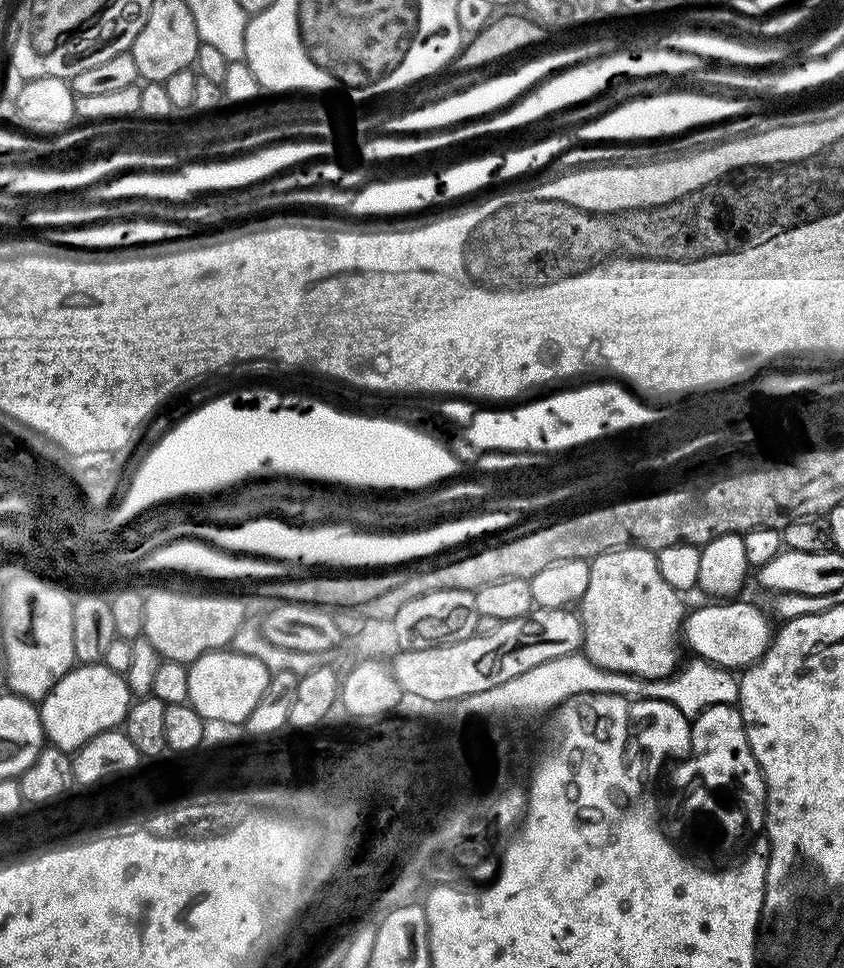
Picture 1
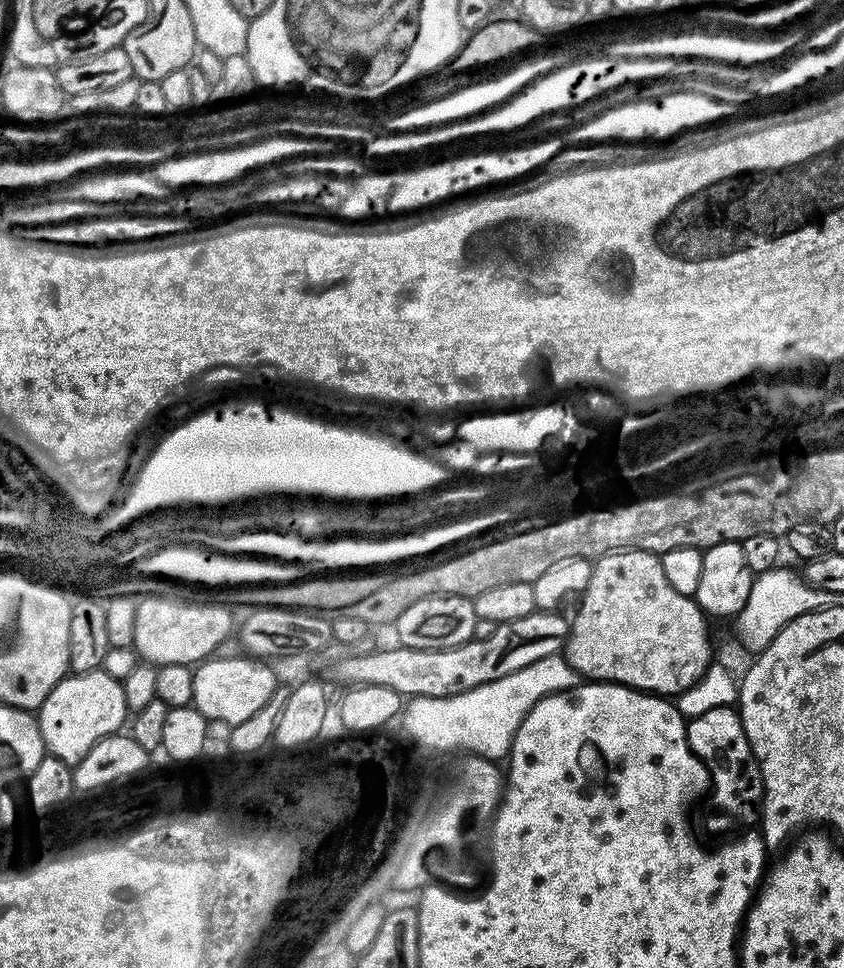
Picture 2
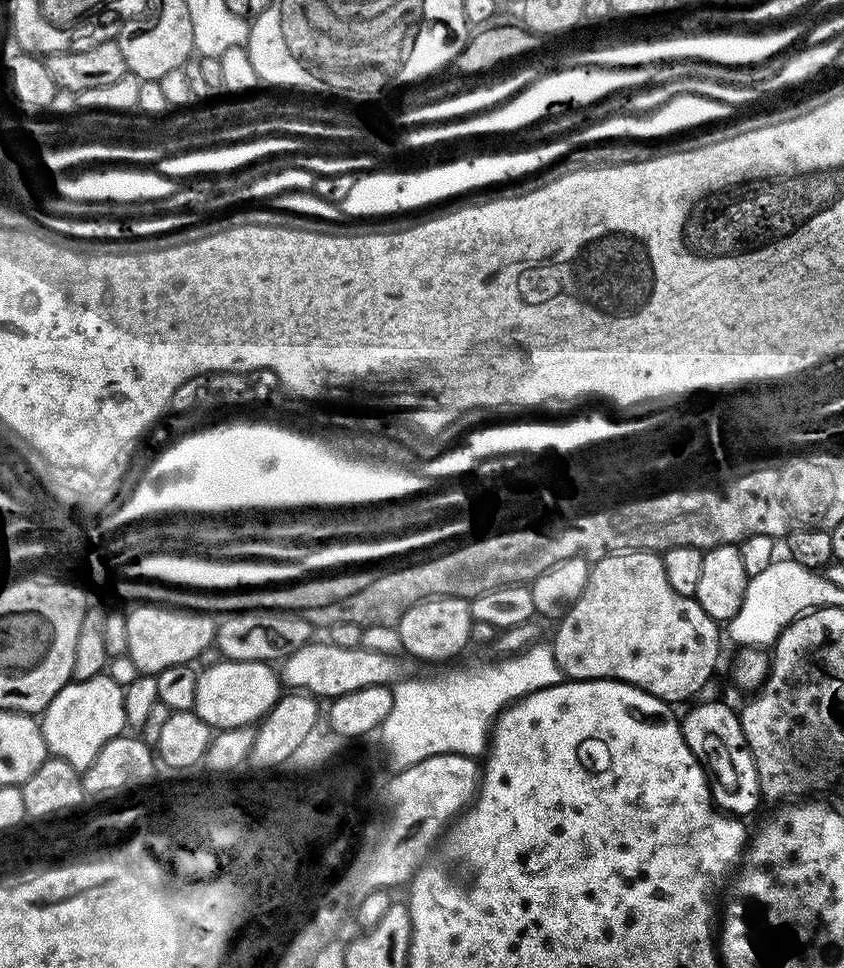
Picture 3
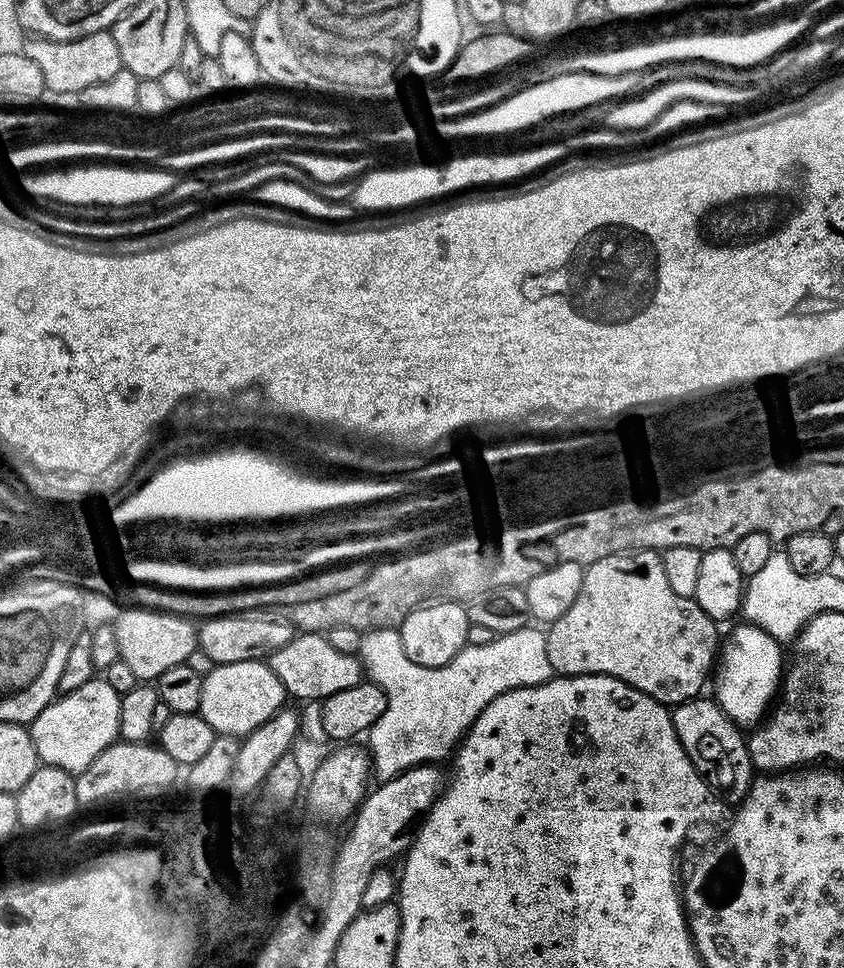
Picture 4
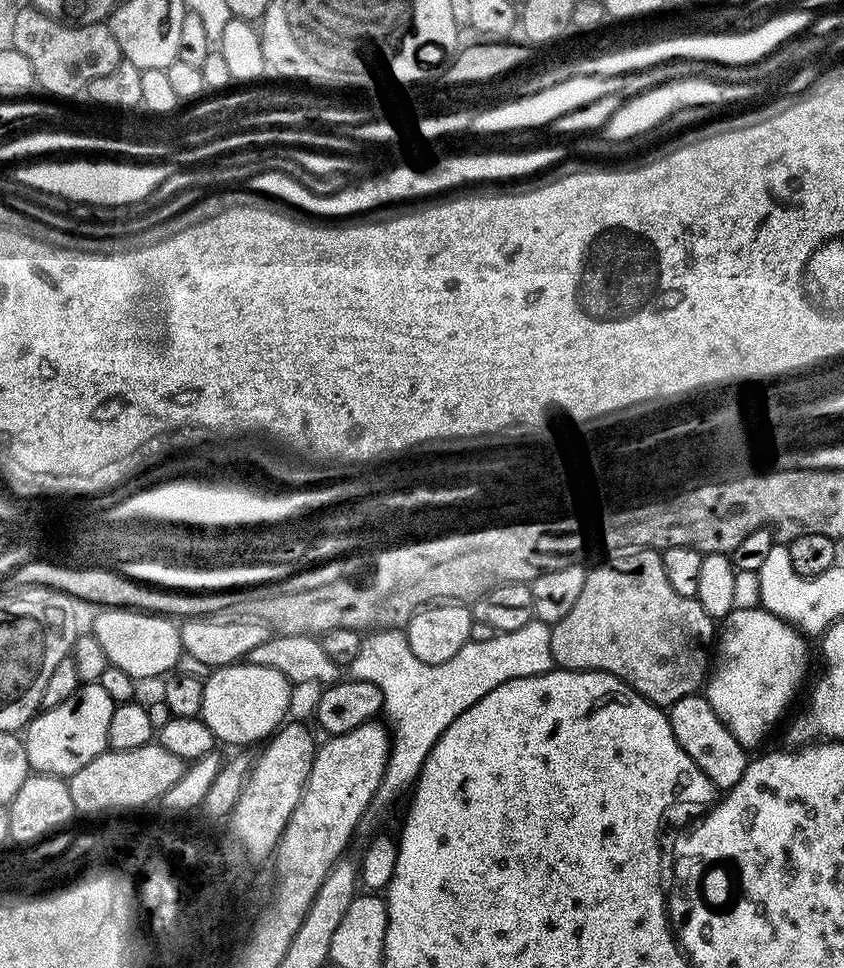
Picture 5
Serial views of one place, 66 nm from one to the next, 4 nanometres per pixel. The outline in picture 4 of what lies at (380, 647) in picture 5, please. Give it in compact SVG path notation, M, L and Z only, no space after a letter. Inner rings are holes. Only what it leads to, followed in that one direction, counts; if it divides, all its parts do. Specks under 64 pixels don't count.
M535 627L519 628L488 638L485 644L469 643L455 658L446 662L446 666L437 668L418 666L418 662L406 658L406 650L402 650L402 638L395 628L374 628L363 633L358 659L367 679L386 694L386 710L382 710L382 718L378 718L378 722L374 722L366 734L375 779L383 782L394 779L416 765L440 762L444 755L447 757L459 745L478 714L482 714L482 710L486 710L494 698L515 688L545 684L553 679L550 658L546 654L546 635L539 627Z

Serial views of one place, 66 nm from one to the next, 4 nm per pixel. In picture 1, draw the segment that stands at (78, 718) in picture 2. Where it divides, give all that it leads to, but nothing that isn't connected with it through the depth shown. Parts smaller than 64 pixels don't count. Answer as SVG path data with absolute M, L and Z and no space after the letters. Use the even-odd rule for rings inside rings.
M103 662L81 663L64 673L65 676L57 684L55 681L49 687L48 695L39 705L40 721L51 747L75 754L83 744L90 742L90 738L123 725L130 693L127 679Z

